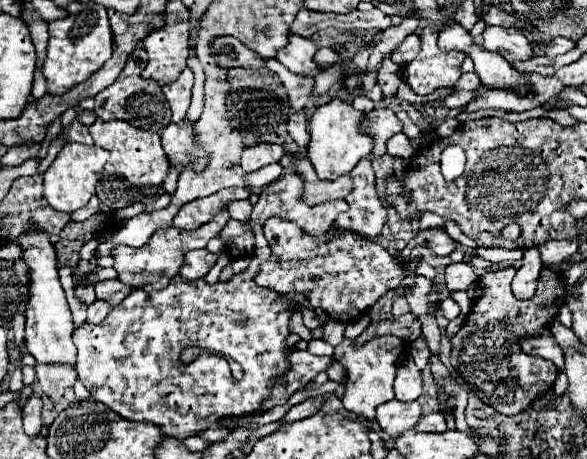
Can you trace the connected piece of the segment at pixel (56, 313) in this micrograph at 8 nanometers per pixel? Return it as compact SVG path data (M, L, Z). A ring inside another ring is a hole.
M28 228L26 234L18 240L22 248L24 262L28 264L28 306L26 306L25 346L26 350L40 362L64 362L74 364L76 362L76 346L72 342L72 332L76 330L70 306L66 302L66 294L60 286L58 278L58 262L56 262L56 250L50 242L50 236L44 230Z

